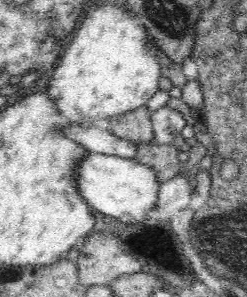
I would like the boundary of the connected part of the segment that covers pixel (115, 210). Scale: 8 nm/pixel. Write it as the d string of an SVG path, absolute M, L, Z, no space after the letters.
M84 154L77 163L77 182L81 196L94 210L116 217L122 223L133 224L149 217L157 202L160 182L154 169L135 158L123 158L106 154Z

